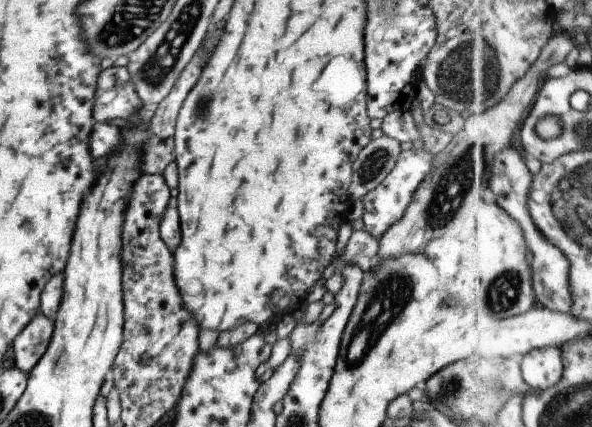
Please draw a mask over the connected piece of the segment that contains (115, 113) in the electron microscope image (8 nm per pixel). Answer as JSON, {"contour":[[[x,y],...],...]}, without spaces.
{"contour":[[[111,66],[98,75],[92,113],[95,123],[135,117],[143,107],[126,66]]]}

